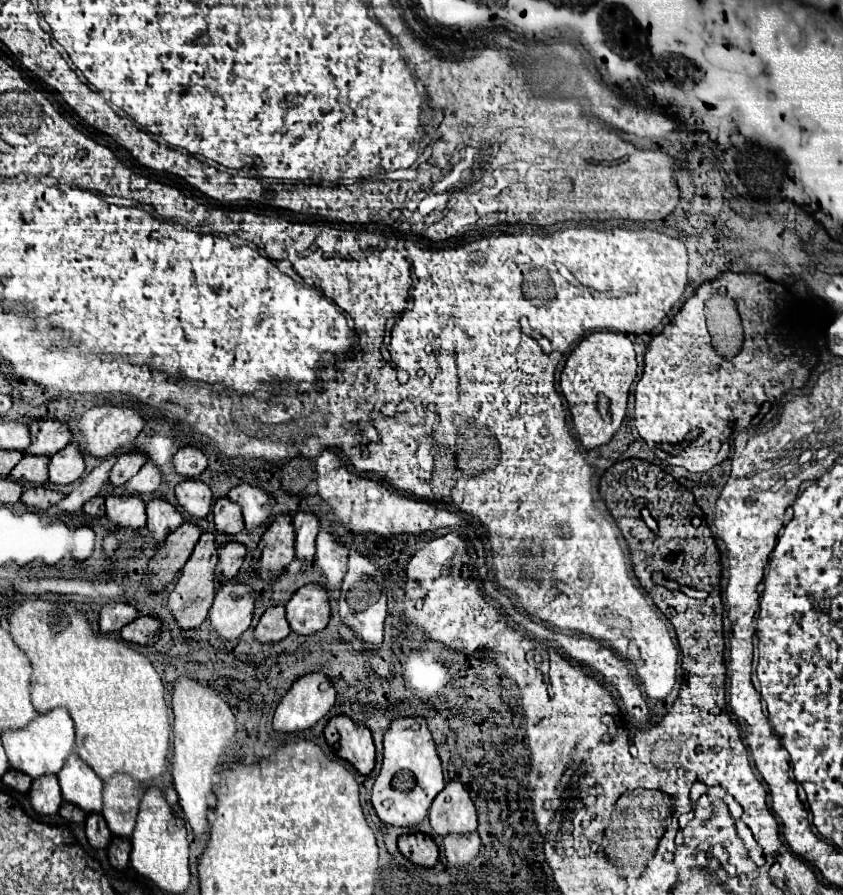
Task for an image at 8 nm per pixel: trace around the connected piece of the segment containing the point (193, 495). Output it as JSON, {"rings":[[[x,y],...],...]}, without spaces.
{"rings":[[[185,480],[175,486],[179,506],[195,520],[201,520],[211,510],[211,488],[201,480]]]}

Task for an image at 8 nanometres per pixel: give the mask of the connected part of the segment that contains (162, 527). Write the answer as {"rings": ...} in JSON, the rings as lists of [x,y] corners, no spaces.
{"rings":[[[151,500],[147,504],[147,528],[155,544],[161,544],[179,524],[183,524],[183,516],[169,502]]]}

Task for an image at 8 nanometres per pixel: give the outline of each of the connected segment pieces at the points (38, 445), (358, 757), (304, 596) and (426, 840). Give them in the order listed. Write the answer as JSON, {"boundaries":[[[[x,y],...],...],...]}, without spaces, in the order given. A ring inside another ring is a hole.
{"boundaries":[[[[37,420],[29,424],[29,432],[31,432],[31,444],[29,448],[23,452],[27,454],[37,454],[37,456],[53,456],[59,450],[63,450],[69,440],[71,440],[71,432],[65,424],[57,422],[57,420]]],[[[335,716],[327,722],[323,734],[327,744],[337,744],[339,758],[353,764],[361,776],[371,774],[375,768],[375,746],[365,726],[353,724],[347,716]]],[[[307,584],[299,588],[285,604],[285,612],[293,632],[315,634],[329,622],[327,592],[317,584]]],[[[419,832],[401,836],[399,850],[407,860],[411,860],[413,864],[423,866],[423,868],[433,868],[437,864],[437,858],[439,858],[437,844],[429,836],[419,834]]]]}

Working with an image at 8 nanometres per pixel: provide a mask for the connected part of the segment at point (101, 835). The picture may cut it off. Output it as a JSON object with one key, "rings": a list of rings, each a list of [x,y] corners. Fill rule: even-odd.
{"rings":[[[89,814],[87,816],[87,822],[85,822],[85,834],[87,834],[87,840],[89,844],[95,848],[95,850],[103,850],[109,846],[111,842],[111,832],[103,820],[101,814]]]}

